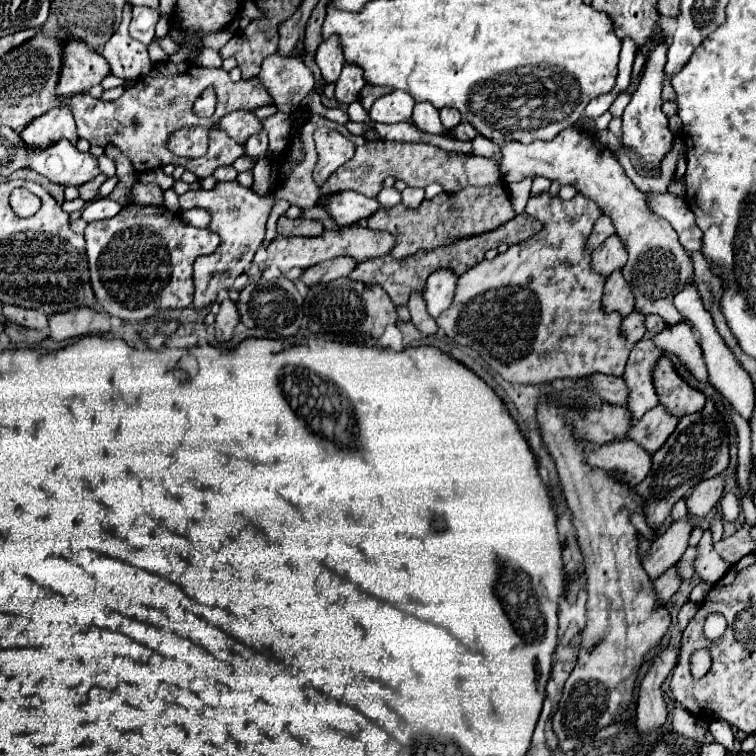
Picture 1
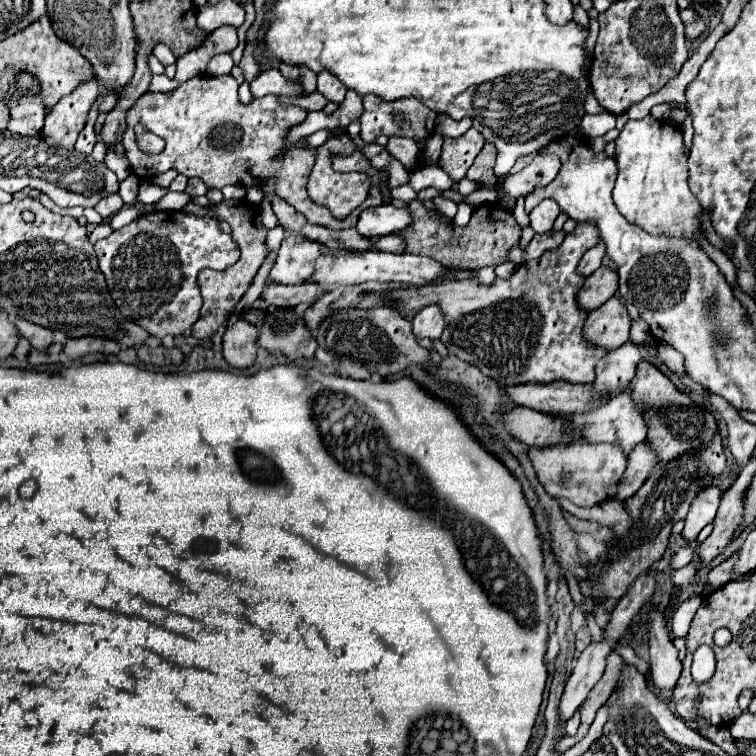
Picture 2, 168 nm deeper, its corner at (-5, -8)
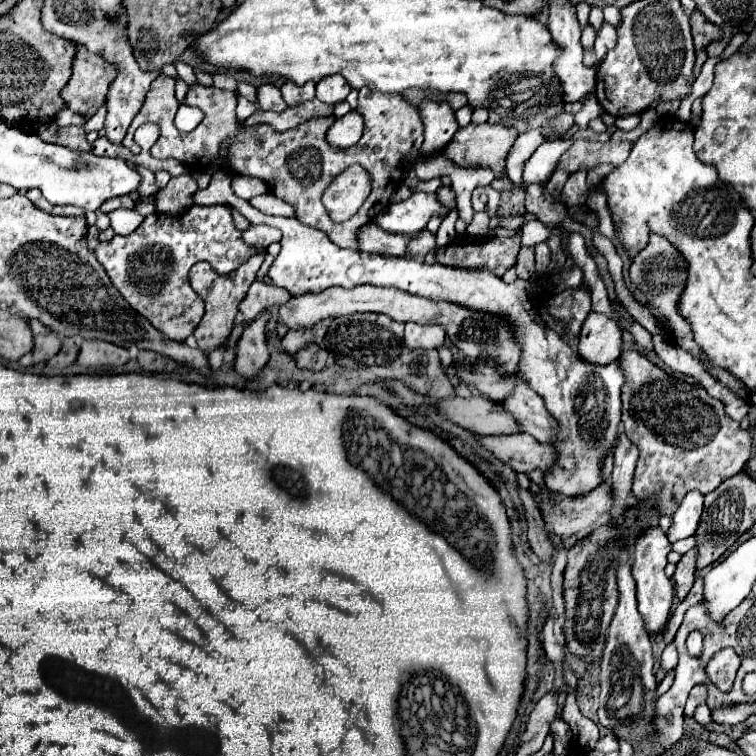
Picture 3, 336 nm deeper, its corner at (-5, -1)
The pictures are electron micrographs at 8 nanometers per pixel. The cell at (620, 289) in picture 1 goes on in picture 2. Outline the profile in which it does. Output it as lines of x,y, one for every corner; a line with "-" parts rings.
613,296
599,308
591,310
585,322
585,336
593,340
593,344
601,344
603,348
619,348
629,340
631,316
623,302

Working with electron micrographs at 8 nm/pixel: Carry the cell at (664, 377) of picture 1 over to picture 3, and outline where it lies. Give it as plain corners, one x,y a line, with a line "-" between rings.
621,351
619,367
625,373
625,385
621,387
623,429
639,449
639,461
633,479
635,499
655,499
653,509
657,509
661,515
673,515
685,493
699,491
707,495
725,479
737,475
743,469
751,457
753,435
751,431
741,429
739,423
725,413
725,407
719,399
709,397
701,385
691,385
665,373
639,351

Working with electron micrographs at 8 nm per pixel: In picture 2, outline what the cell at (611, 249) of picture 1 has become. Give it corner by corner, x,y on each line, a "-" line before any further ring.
609,266
597,268
591,276
587,276
581,292
579,292
579,304
583,308
595,310
605,300
609,300
619,288
619,274
617,270

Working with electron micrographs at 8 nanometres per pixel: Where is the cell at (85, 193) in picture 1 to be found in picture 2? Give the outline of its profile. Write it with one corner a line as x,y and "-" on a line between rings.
111,194
111,196
103,198
103,200
97,204
97,212
99,212
104,219
106,219
109,218
111,214
115,214
121,206
123,206
121,196
119,196
119,194

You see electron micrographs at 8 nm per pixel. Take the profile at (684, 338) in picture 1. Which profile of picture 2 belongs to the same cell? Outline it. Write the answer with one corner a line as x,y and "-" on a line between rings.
633,320
630,328
630,339
636,344
643,344
650,339
651,333
648,325
642,320

